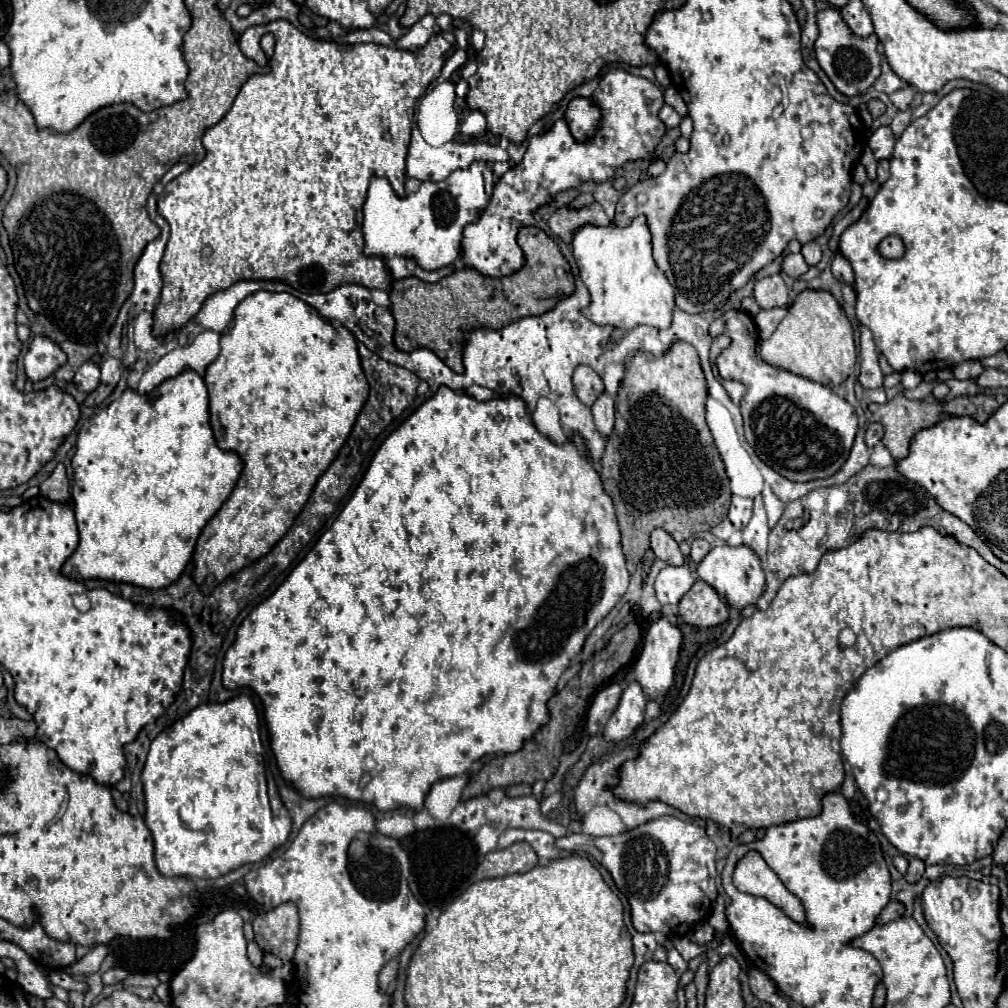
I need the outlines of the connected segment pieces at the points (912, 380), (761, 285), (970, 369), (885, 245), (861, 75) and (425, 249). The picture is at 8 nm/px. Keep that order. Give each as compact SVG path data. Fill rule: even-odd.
M904 371L904 373L902 373L902 381L900 381L900 385L902 385L904 389L914 389L914 387L920 385L920 381L922 381L922 375L920 375L920 373Z
M770 275L754 285L754 299L760 309L774 309L788 305L788 287L780 275Z
M964 361L964 363L958 363L952 373L956 379L966 381L966 379L978 379L982 371L984 371L984 365L980 361Z
M886 237L882 243L880 243L880 253L888 259L898 259L902 257L904 253L904 243L900 237Z
M826 9L818 13L818 29L820 35L814 43L816 59L822 67L822 71L830 77L834 87L842 95L862 95L880 75L880 53L878 53L878 37L856 37L850 33L846 23L842 21L838 9Z
M476 161L468 169L454 171L440 183L424 181L418 193L402 199L392 193L388 179L372 177L362 221L366 241L364 253L384 259L410 257L426 271L454 263L454 259L460 255L460 239L464 225L468 225L468 215L478 217L486 209L494 183L496 179L492 167L484 161Z

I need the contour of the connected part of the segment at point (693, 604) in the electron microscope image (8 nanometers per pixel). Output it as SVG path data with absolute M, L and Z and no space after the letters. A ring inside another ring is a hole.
M696 581L692 589L682 597L678 605L680 619L694 627L724 625L730 615L730 607L724 597L704 581Z

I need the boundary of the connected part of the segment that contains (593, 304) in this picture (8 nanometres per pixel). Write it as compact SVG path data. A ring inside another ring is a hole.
M636 217L630 225L582 225L572 233L572 253L580 279L590 291L590 305L580 313L596 325L634 329L636 325L670 327L674 309L674 289L652 259L650 229L646 217Z

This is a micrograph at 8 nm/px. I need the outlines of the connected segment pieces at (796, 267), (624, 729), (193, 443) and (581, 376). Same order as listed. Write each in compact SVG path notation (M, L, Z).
M796 253L796 255L786 255L784 257L784 263L782 263L782 271L786 273L786 275L790 275L790 277L800 277L802 273L806 273L808 271L808 265L806 265L806 261L804 261L804 257L800 255L800 253Z
M630 681L622 691L622 699L614 711L614 715L604 725L604 737L608 741L622 741L632 735L632 731L644 721L646 695L638 681Z
M184 371L178 377L164 381L150 395L138 395L136 391L126 389L120 399L112 401L98 415L86 419L84 425L80 427L80 431L78 431L76 453L72 457L72 469L74 469L72 497L74 497L74 515L76 515L76 523L78 523L78 531L80 531L80 543L78 543L76 551L62 565L62 575L68 577L68 579L74 579L74 581L106 579L106 581L138 585L138 587L144 587L144 589L160 589L160 587L168 587L168 583L174 583L180 577L180 573L184 571L184 567L188 565L200 531L204 529L208 519L224 505L224 501L232 493L236 479L242 471L242 461L236 453L218 449L214 435L212 435L212 429L210 429L210 421L208 421L208 391L206 391L206 385L204 385L204 381L198 373Z
M578 365L572 381L574 381L574 391L576 391L578 399L588 407L604 391L604 383L602 383L600 375L594 369L590 369L588 365Z

